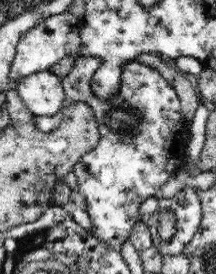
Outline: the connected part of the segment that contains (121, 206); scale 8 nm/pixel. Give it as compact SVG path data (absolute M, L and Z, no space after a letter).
M79 55L70 73L62 77L62 86L67 101L86 101L98 120L99 143L74 166L73 171L96 237L118 248L130 237L143 201L155 196L172 175L185 167L187 145L183 135L188 126L180 114L178 92L158 68L137 60L122 66L118 94L102 103L93 99L91 77L101 64L102 59L98 57Z

